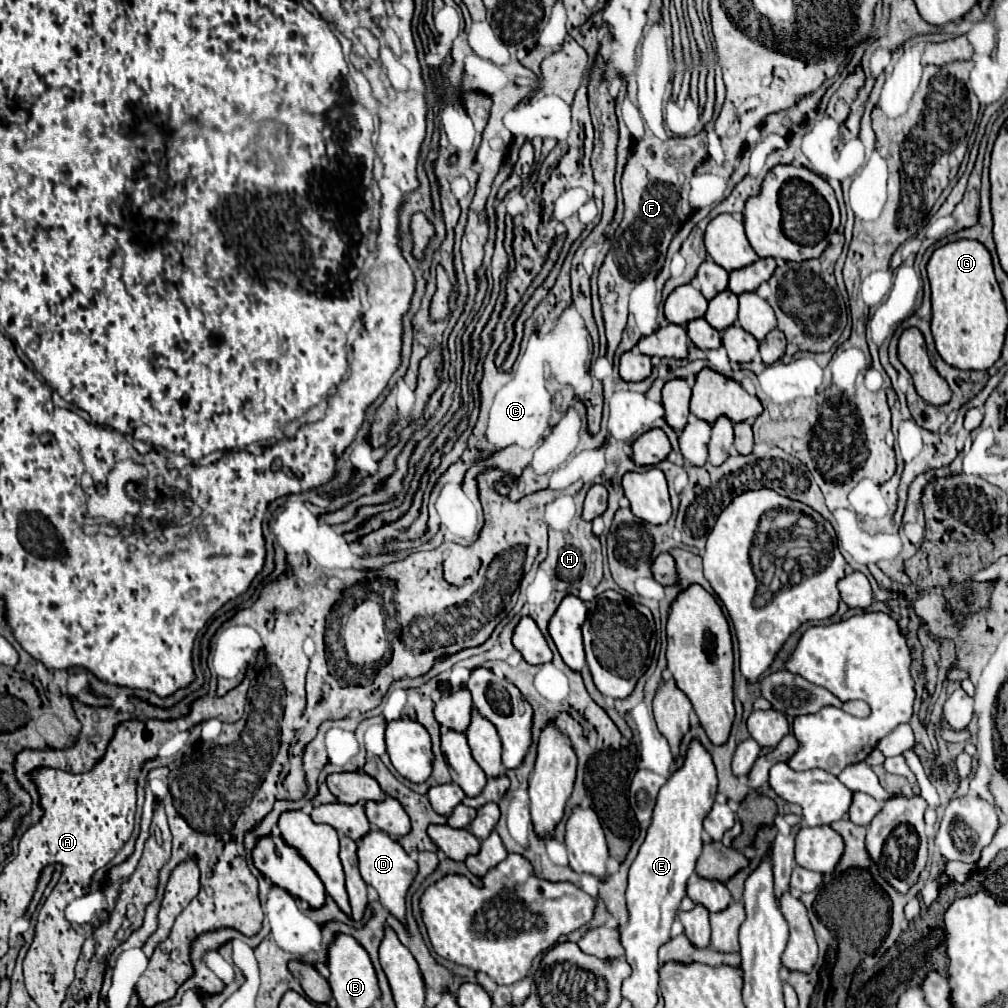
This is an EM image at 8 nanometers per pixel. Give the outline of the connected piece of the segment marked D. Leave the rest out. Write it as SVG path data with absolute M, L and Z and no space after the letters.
M373 828L359 840L357 856L363 880L377 890L381 904L393 916L405 920L405 894L417 874L417 862L403 850L403 846L399 846L399 842L391 840L389 834L383 834L383 830L373 830Z

